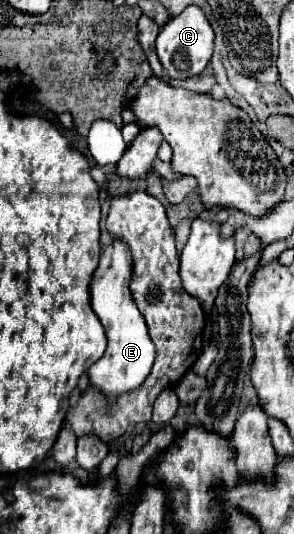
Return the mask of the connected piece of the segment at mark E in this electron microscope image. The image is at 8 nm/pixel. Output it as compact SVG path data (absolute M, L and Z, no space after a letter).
M114 240L114 244L110 244L102 252L98 268L94 270L90 282L90 304L96 316L100 318L102 326L106 328L108 348L104 356L98 362L94 362L94 366L90 366L88 376L90 376L90 386L102 390L106 398L120 398L128 390L136 390L138 386L142 386L156 358L156 346L150 340L146 322L138 312L128 290L130 274L132 274L130 250L126 250L126 244L122 240Z

